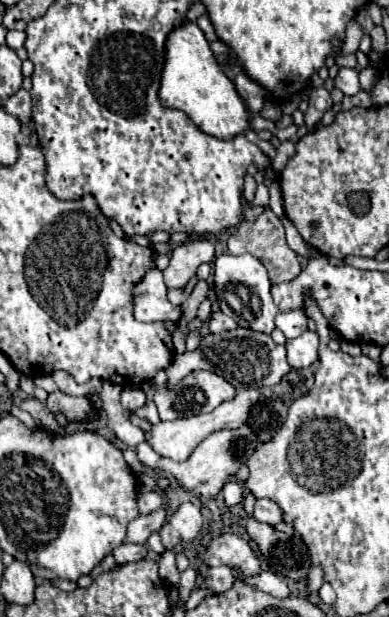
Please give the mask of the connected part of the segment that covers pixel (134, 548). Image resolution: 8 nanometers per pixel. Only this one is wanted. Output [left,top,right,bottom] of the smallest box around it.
[113,542,147,564]

